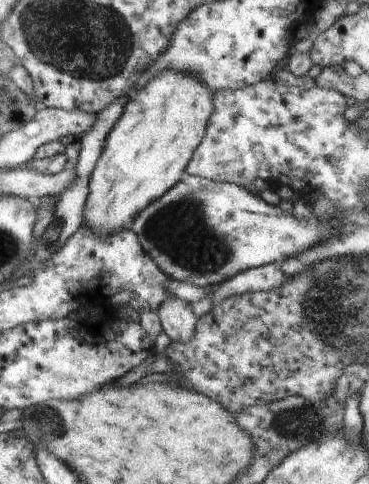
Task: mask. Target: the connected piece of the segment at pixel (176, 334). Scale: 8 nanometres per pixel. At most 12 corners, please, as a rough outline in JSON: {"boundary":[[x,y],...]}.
{"boundary":[[170,295],[156,311],[172,342],[187,342],[196,316],[183,299]]}

